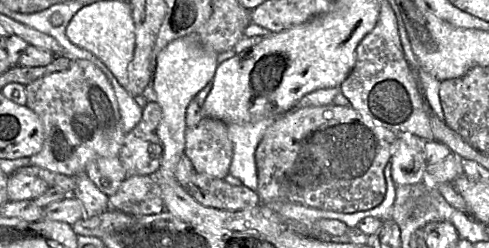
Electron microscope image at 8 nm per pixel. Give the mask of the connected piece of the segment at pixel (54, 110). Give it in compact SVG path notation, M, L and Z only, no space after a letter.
M84 59L72 60L67 70L45 75L26 85L25 91L25 106L37 114L43 127L43 147L30 157L30 166L76 176L86 172L88 164L99 157L120 156L126 133L116 94L110 80L92 62Z

